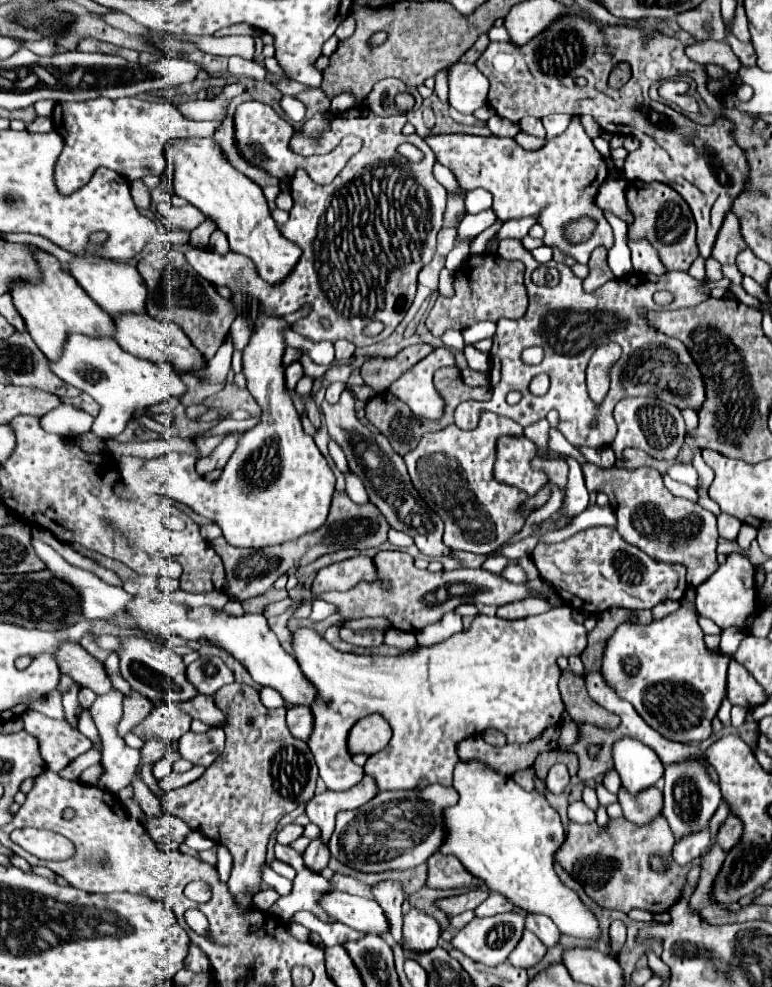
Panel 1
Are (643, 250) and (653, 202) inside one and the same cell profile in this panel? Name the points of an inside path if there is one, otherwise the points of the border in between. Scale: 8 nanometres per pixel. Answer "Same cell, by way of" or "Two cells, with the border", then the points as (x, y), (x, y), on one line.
Two cells, with the border (628, 237), (636, 240), (640, 238), (649, 240), (670, 272)

